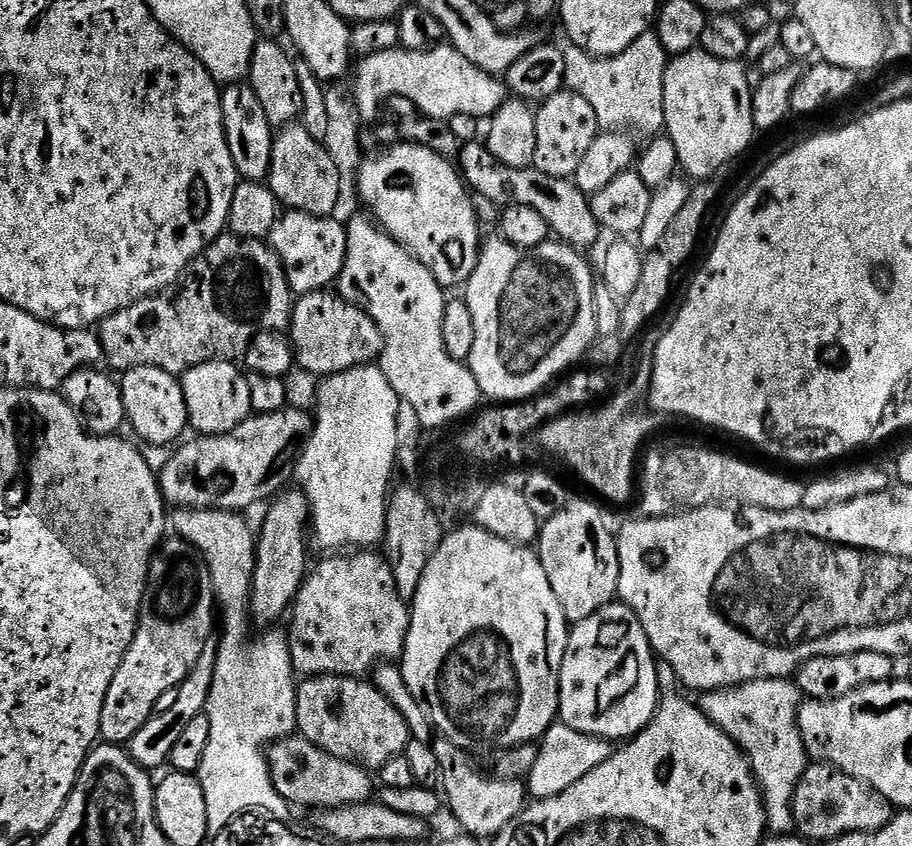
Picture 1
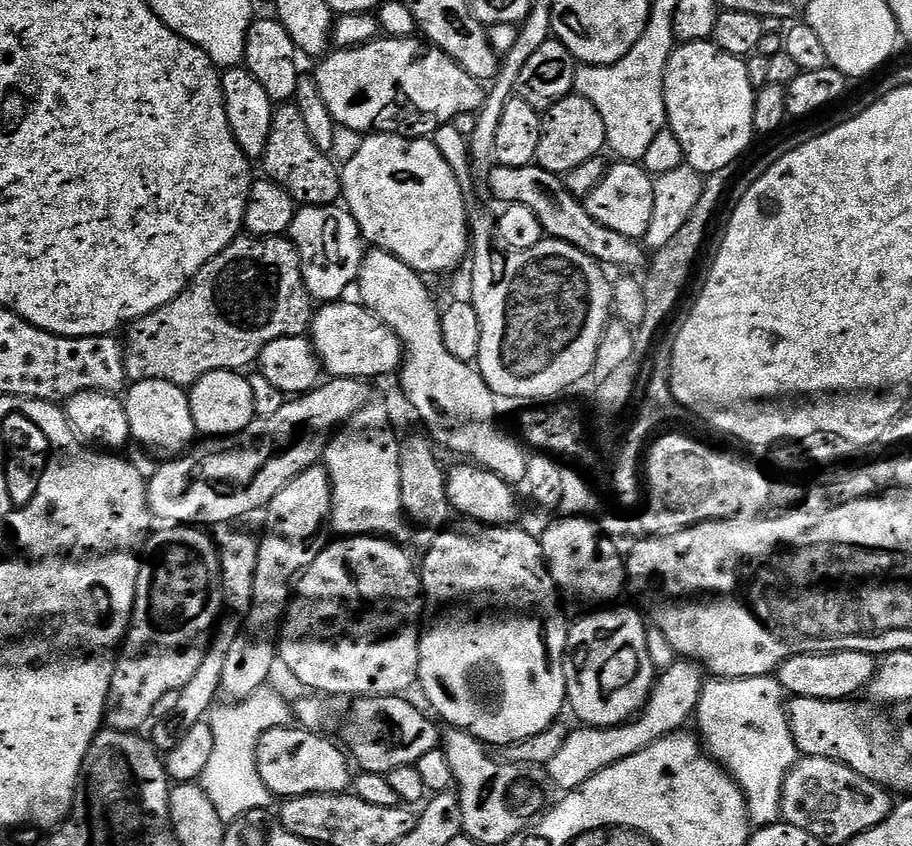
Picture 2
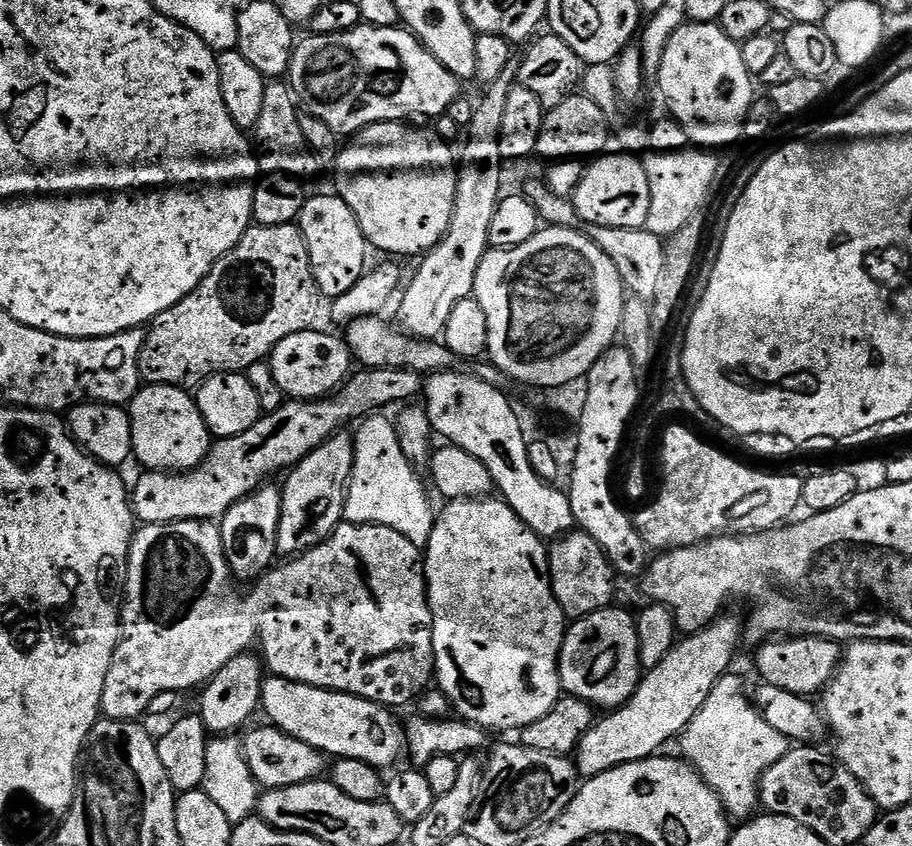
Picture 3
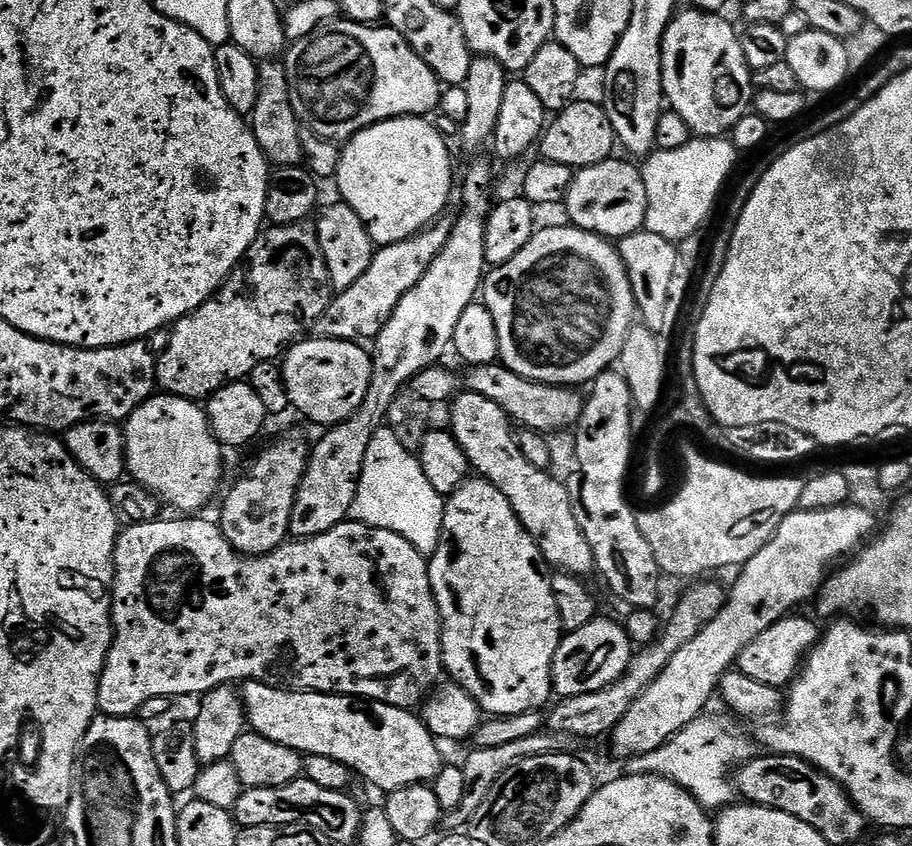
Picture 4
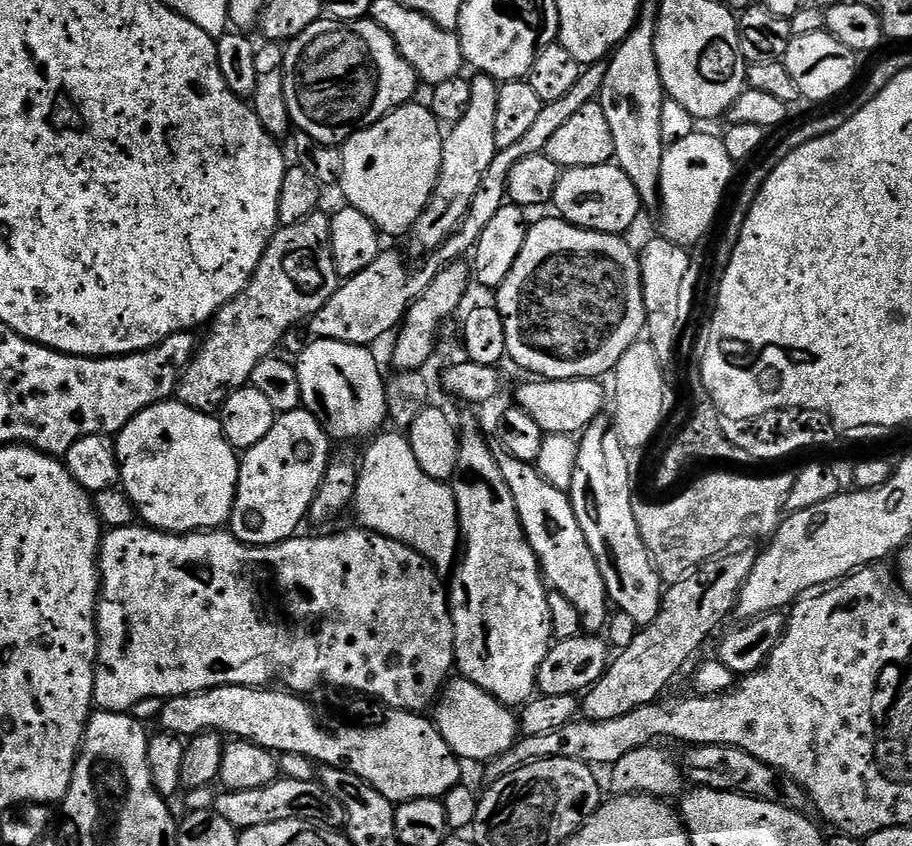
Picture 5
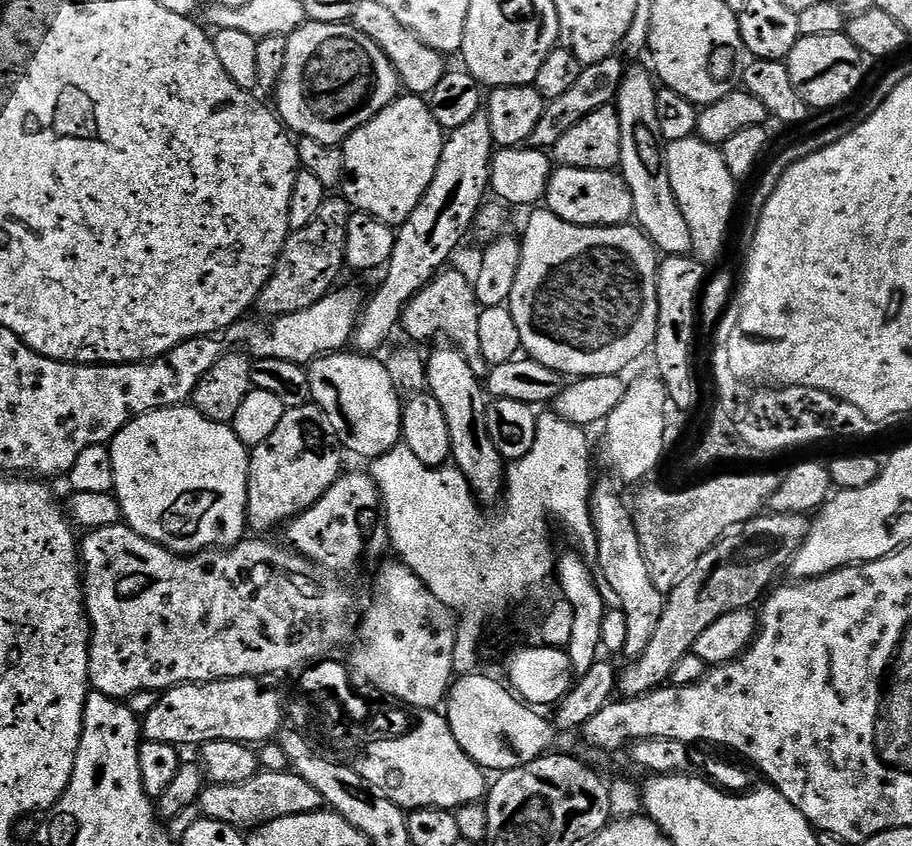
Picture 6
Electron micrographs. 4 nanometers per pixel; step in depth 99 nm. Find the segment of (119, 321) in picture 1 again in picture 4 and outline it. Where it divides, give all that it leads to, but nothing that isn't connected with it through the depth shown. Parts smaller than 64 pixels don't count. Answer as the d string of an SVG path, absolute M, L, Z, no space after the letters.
M307 223L265 227L223 286L206 303L198 306L198 310L171 325L167 333L168 345L164 352L162 348L156 361L157 385L169 396L181 396L193 402L207 401L227 384L243 381L254 366L267 360L275 361L285 349L297 343L307 333L304 331L315 325L333 295L315 231Z

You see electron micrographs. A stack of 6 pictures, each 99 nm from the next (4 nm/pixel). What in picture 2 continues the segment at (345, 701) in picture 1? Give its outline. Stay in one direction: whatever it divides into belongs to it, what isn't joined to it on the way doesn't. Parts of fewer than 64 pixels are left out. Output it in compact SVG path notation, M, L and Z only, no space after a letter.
M361 696L351 704L342 744L365 772L387 776L390 770L415 766L422 754L430 754L441 747L441 725L427 711L419 712L404 696Z

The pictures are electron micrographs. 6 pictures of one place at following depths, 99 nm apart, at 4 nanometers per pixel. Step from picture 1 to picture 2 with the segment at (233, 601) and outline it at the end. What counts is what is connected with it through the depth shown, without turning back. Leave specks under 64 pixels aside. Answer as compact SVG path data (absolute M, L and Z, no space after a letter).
M268 686L262 687L250 694L250 698L228 706L232 708L216 706L210 712L214 751L210 753L210 762L202 777L202 787L210 802L214 802L218 818L226 822L234 821L247 812L271 809L274 803L271 790L258 774L256 747L266 730L285 727L293 719L294 712L290 704L270 689Z

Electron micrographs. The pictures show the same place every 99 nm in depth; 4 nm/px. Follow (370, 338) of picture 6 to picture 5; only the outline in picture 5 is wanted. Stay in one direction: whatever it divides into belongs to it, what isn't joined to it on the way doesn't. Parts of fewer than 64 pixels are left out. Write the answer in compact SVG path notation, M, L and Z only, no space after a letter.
M473 75L470 79L470 106L466 106L466 114L458 123L451 125L442 150L442 166L438 174L438 182L432 191L432 197L418 222L412 227L408 248L423 258L435 250L459 228L466 218L466 210L470 210L470 202L474 202L474 194L478 194L478 186L482 186L482 178L490 162L494 162L494 154L498 150L494 142L494 126L498 115L498 94L500 84L493 76Z

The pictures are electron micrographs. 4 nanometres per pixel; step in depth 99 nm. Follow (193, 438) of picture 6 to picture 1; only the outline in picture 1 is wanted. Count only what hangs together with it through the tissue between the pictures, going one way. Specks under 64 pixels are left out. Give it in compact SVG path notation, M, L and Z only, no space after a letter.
M138 366L123 373L119 386L127 423L130 428L132 424L144 444L172 446L181 439L179 436L184 428L189 427L189 423L186 398L177 377L154 366Z

